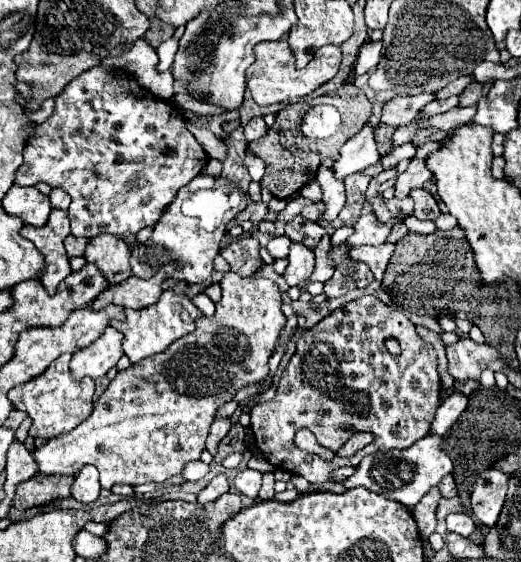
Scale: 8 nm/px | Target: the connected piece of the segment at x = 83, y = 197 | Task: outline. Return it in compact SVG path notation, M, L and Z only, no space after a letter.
M94 66L74 78L54 98L54 112L46 122L34 124L24 146L24 164L16 170L16 184L46 183L66 190L72 196L68 218L74 236L92 238L104 232L124 236L154 226L162 208L174 200L178 188L196 178L204 166L206 152L186 128L186 118L172 102L142 88L126 68Z

